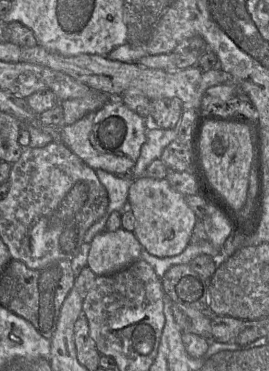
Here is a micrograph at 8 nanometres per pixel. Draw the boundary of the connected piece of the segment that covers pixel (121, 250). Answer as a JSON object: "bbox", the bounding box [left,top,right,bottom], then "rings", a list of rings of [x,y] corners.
{"bbox":[88,230,141,276],"rings":[[[104,230],[90,243],[88,266],[97,276],[114,274],[141,259],[141,250],[134,232]]]}

